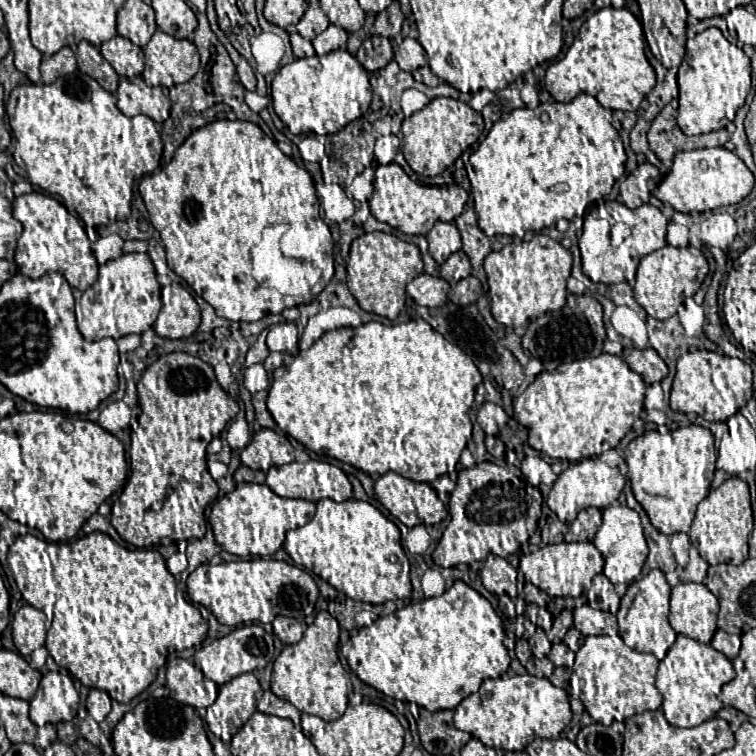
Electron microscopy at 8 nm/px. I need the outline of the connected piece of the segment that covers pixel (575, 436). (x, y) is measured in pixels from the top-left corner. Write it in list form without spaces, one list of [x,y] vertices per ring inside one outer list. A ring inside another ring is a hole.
[[[602,352],[596,358],[582,358],[558,366],[554,372],[542,372],[536,380],[514,400],[514,416],[520,424],[528,428],[528,444],[560,460],[580,460],[590,456],[600,456],[602,452],[616,448],[618,442],[628,434],[632,422],[642,412],[646,384],[644,380],[628,368],[620,356]]]

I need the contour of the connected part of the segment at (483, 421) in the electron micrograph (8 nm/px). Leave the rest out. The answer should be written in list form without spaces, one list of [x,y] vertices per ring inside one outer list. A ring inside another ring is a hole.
[[[484,402],[478,410],[478,416],[476,416],[478,424],[482,426],[482,430],[486,434],[492,434],[496,436],[500,432],[500,428],[508,422],[508,414],[498,406],[498,404],[492,404],[492,402]]]

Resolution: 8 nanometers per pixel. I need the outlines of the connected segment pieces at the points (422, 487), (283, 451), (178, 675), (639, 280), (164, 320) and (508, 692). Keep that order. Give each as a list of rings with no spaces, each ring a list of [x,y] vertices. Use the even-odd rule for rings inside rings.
[[[388,472],[380,476],[374,484],[374,493],[376,499],[394,516],[398,518],[402,524],[406,524],[408,528],[416,526],[416,524],[432,525],[441,522],[448,515],[447,507],[438,500],[436,490],[430,488],[428,484],[418,484],[412,482],[396,472]]]
[[[264,428],[252,436],[250,444],[240,452],[240,460],[252,470],[268,472],[272,466],[294,462],[294,448],[286,436]]]
[[[174,658],[166,668],[166,686],[170,696],[192,708],[208,708],[218,695],[219,686],[202,676],[202,672],[188,660]]]
[[[664,246],[642,258],[642,262],[636,270],[634,300],[648,312],[648,316],[652,316],[656,320],[668,320],[676,314],[678,306],[686,298],[692,298],[700,290],[706,274],[708,274],[708,262],[698,248]]]
[[[170,284],[162,288],[162,310],[154,324],[160,338],[178,340],[188,338],[200,326],[200,308],[186,288]]]
[[[530,674],[484,680],[480,690],[464,698],[454,710],[456,728],[472,734],[484,746],[504,752],[522,752],[536,738],[556,740],[570,720],[572,710],[568,694],[548,678],[536,678]]]

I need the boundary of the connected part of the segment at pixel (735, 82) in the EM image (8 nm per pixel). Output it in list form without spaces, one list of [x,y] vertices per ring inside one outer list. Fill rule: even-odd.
[[[708,28],[686,44],[686,56],[678,70],[680,108],[678,126],[684,134],[708,134],[724,128],[750,92],[750,60],[742,48],[730,44],[718,28]]]

